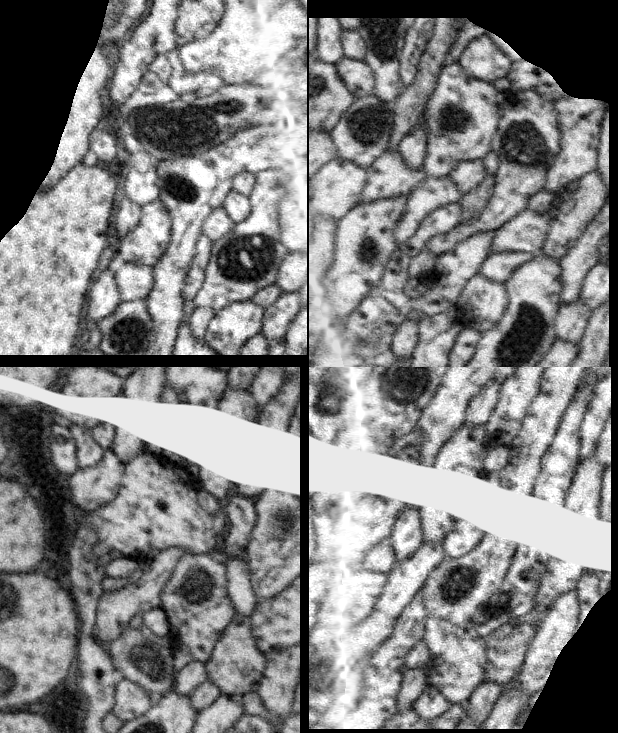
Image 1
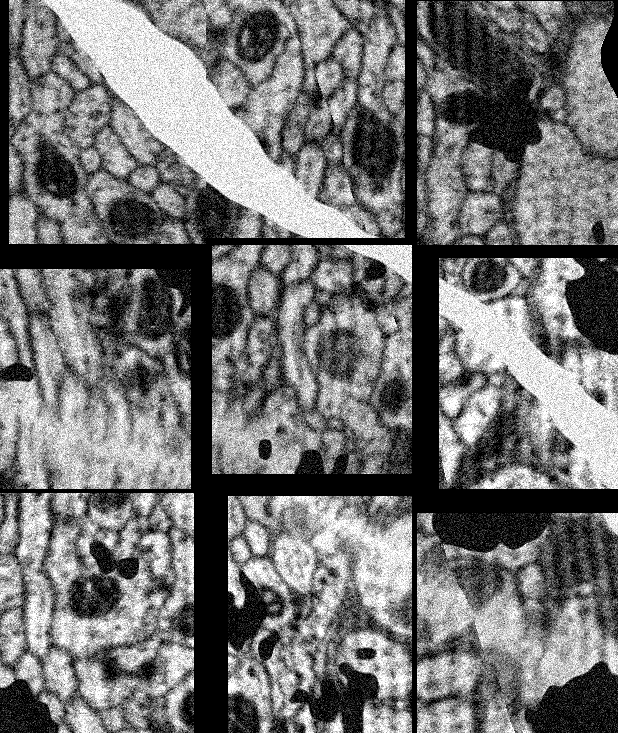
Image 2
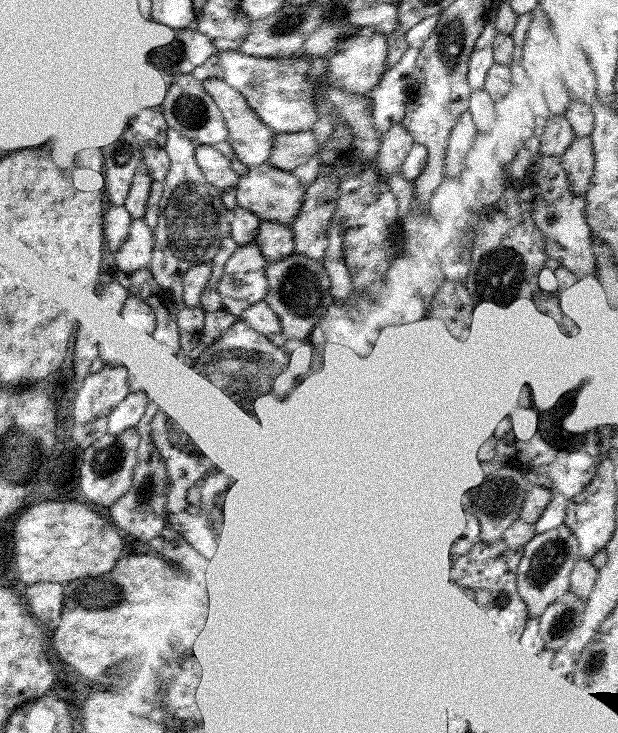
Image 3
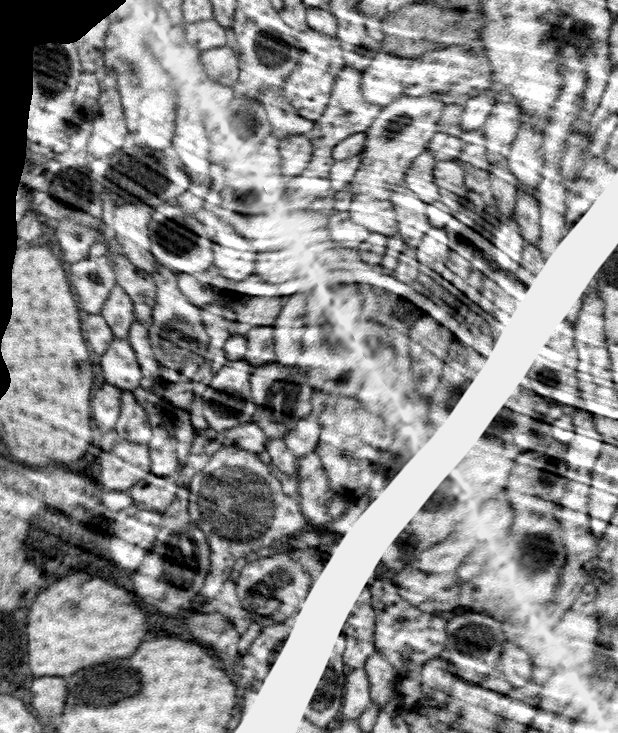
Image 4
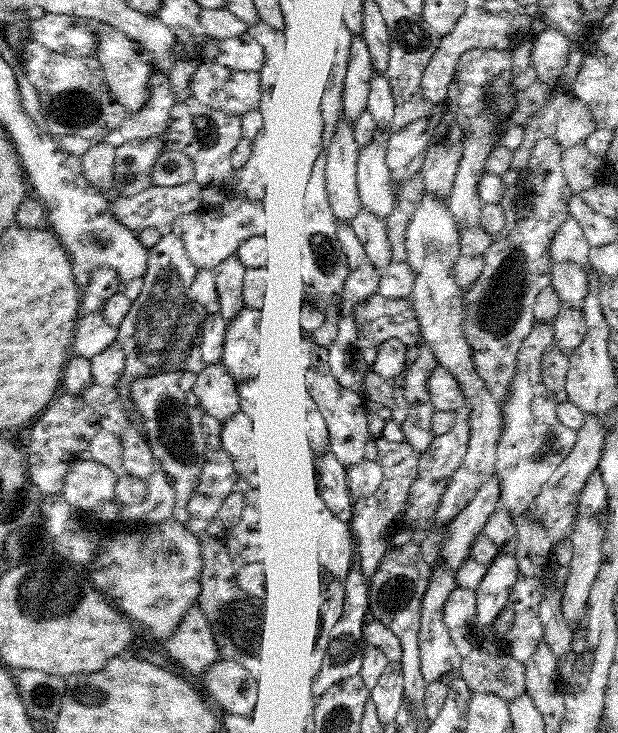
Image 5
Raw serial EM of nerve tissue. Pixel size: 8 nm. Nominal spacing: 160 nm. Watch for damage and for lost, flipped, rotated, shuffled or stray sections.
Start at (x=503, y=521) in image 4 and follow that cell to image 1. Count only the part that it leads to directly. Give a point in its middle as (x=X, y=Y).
(x=406, y=537)

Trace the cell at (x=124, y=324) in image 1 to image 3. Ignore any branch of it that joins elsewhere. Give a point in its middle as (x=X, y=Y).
(x=137, y=319)

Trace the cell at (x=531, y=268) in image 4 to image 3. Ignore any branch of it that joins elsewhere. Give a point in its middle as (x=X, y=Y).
(x=579, y=160)

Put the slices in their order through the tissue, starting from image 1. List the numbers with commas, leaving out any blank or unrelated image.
1, 2, 4, 3, 5

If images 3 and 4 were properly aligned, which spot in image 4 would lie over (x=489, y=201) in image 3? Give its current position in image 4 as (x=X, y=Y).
(x=446, y=314)

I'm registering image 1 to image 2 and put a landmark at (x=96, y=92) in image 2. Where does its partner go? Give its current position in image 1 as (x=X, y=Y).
(x=483, y=268)

